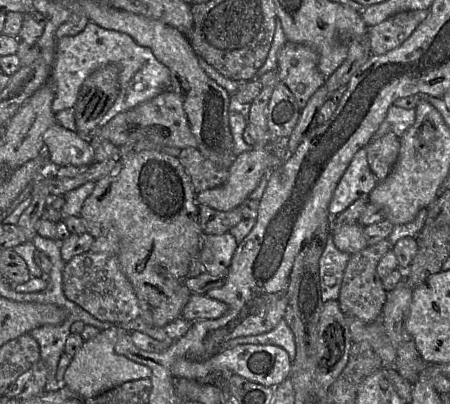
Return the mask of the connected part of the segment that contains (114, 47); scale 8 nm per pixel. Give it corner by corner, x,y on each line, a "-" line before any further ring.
89,21
77,35
63,36
56,40
55,58
48,83
55,92
52,111
62,127
76,132
74,107
80,89
91,73
110,63
117,64
120,70
119,94
114,104
101,119
98,127
108,124
117,114
130,110
166,90
171,90
170,71
155,57
151,49
139,45
127,33
105,29

